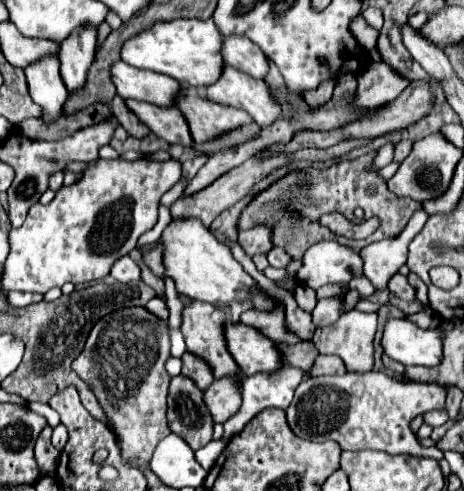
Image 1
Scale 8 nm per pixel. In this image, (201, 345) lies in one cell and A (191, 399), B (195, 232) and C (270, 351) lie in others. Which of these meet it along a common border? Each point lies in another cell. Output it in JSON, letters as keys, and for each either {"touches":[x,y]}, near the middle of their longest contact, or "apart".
{"A":"apart","B":{"touches":[210,303]},"C":{"touches":[227,349]}}

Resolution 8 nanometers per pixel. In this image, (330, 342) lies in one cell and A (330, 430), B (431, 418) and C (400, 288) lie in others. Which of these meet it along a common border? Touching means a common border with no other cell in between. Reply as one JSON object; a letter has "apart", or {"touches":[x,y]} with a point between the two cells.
{"A":{"touches":[359,372]},"B":"apart","C":"apart"}

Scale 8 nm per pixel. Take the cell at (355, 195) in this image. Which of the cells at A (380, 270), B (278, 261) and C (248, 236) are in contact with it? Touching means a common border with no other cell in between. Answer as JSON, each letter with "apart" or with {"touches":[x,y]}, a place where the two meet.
{"A":{"touches":[393,237]},"B":{"touches":[284,251]},"C":{"touches":[259,225]}}

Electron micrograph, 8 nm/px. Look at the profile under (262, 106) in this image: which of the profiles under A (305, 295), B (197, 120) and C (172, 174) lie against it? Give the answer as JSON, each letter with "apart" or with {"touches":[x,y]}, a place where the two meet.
{"A":"apart","B":{"touches":[228,106]},"C":"apart"}

